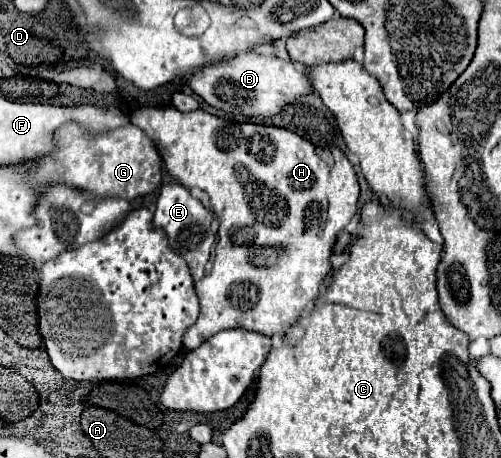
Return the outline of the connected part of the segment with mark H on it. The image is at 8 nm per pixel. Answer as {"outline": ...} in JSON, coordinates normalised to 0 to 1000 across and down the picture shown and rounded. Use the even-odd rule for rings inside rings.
{"outline":[[[347,231],[279,236],[259,253],[311,314],[335,380],[371,410],[403,410],[419,428],[439,485],[423,594],[391,620],[399,690],[367,725],[367,760],[387,764],[435,721],[491,716],[531,734],[567,729],[631,655],[635,629],[663,594],[659,559],[679,502],[711,467],[719,402],[699,349],[675,328],[659,362],[631,323],[579,284],[523,271],[463,271],[407,240],[359,245]]]}

